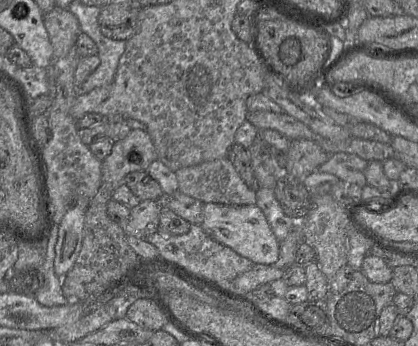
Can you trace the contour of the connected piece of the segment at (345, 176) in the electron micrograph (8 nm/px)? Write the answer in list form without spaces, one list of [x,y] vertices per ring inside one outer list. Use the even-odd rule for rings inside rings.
[[[337,152],[329,155],[327,161],[316,171],[333,174],[345,183],[354,183],[363,187],[367,184],[365,178],[367,165],[368,161],[355,154]]]

